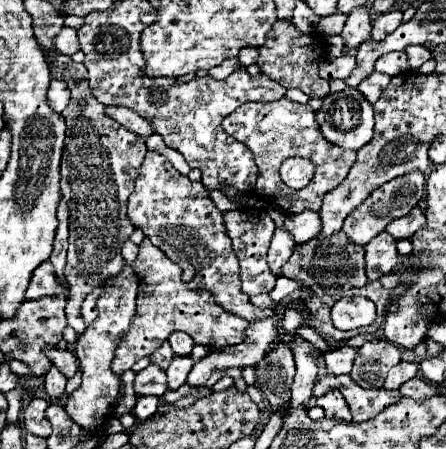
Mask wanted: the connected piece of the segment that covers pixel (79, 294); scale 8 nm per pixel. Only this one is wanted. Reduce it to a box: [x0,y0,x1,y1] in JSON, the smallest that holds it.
[52,52,146,334]

